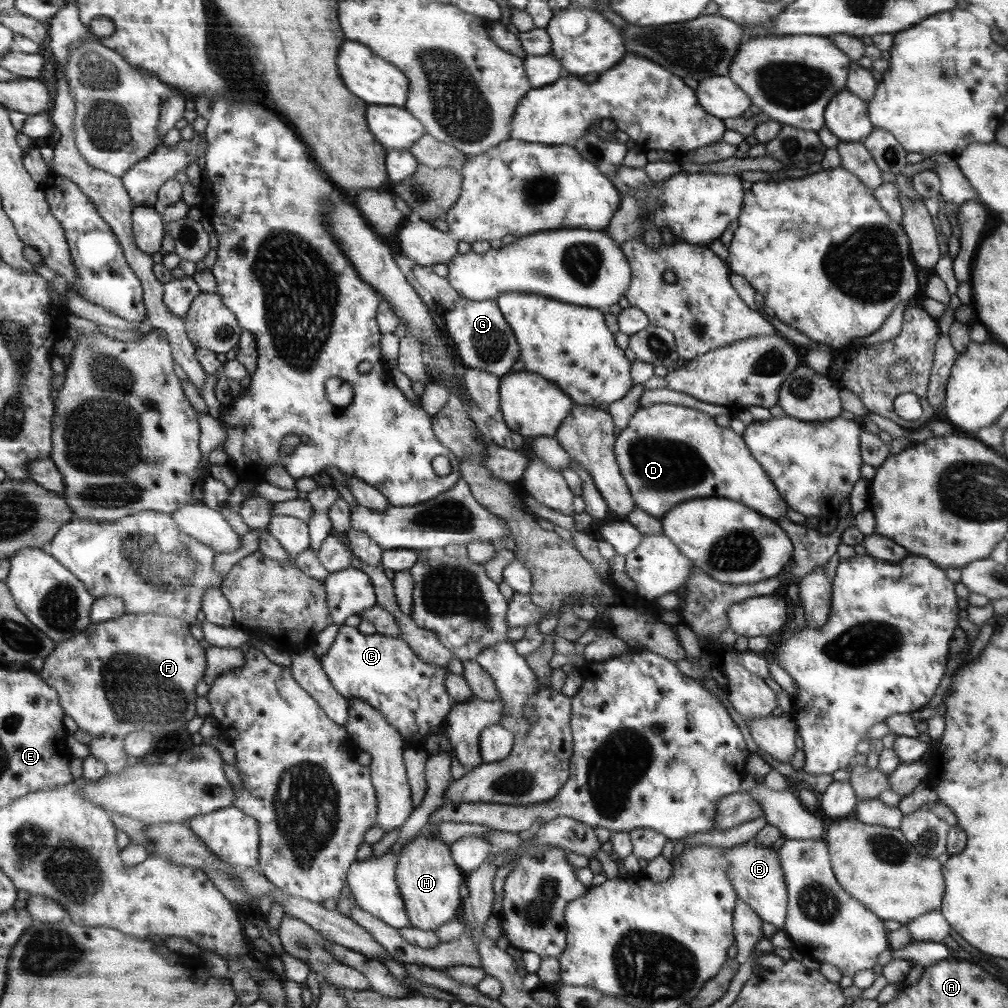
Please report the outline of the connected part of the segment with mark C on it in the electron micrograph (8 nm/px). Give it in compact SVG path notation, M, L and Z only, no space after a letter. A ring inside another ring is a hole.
M342 625L319 661L330 683L348 702L358 697L376 707L404 737L406 748L422 749L428 736L442 729L453 708L454 701L445 684L449 671L426 664L400 637L366 635L356 627Z

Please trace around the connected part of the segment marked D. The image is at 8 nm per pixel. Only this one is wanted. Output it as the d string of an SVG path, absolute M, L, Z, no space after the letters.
M667 403L640 406L616 440L616 455L636 506L662 519L678 503L706 497L738 501L777 520L792 509L761 463L752 458L745 438L718 426L695 408Z

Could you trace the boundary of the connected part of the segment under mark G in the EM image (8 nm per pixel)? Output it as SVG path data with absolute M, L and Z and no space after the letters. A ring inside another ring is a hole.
M460 296L442 322L447 337L454 343L455 352L460 356L459 360L468 369L483 370L502 378L510 374L512 365L520 360L521 349L516 334L496 300L470 300Z

